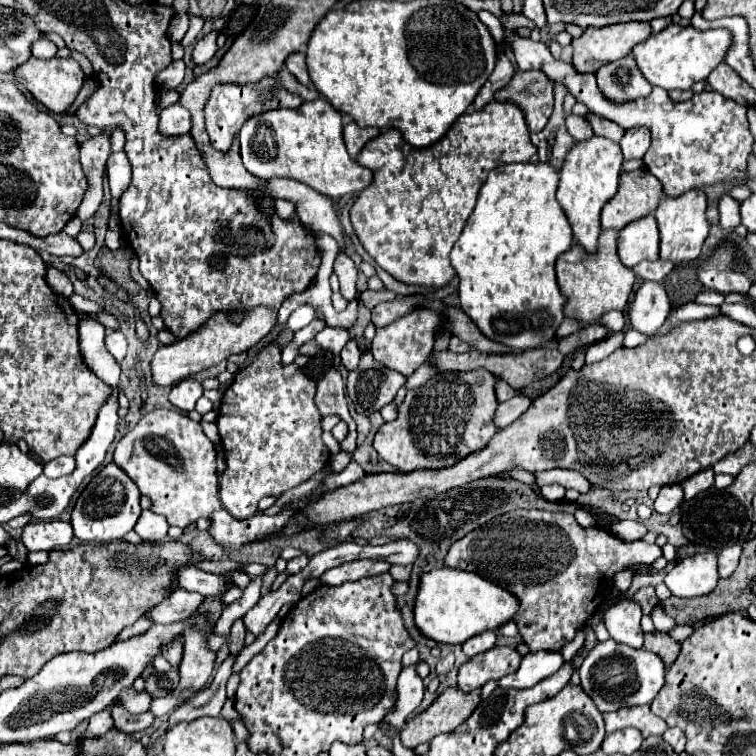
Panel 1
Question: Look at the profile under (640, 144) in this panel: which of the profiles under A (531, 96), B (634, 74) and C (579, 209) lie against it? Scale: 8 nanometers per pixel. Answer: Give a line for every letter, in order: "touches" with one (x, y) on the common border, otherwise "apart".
A: apart
B: apart
C: touches (621, 151)

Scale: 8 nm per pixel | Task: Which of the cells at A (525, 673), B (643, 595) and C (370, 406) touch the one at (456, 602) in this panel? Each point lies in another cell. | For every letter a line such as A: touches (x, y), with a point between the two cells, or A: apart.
A: apart
B: apart
C: apart

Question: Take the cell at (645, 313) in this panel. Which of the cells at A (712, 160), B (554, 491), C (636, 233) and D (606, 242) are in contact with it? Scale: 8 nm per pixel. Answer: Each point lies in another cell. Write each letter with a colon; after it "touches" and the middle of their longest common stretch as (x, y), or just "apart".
A: apart
B: apart
C: apart
D: touches (629, 303)

